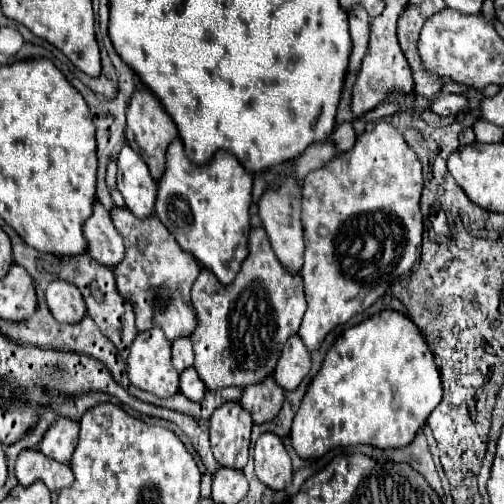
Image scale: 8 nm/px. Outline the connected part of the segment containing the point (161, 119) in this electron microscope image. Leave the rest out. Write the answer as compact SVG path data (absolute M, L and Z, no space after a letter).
M137 90L129 102L127 108L127 130L125 130L127 144L141 154L145 164L149 166L149 172L155 182L161 180L161 174L165 172L165 152L167 146L177 138L177 126L169 118L169 114L163 110L161 102L149 92L149 90Z

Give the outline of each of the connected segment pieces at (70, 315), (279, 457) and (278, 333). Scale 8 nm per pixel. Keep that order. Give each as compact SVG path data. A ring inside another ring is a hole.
M53 280L45 292L45 300L49 312L57 318L57 322L73 324L87 316L85 300L81 298L79 288L65 280Z
M271 432L259 436L255 444L255 474L271 490L285 490L291 486L291 458L279 436Z
M263 228L251 230L249 256L235 282L223 286L209 270L201 270L193 284L191 302L199 318L197 330L191 334L195 370L207 388L249 386L271 376L287 338L299 330L305 314L303 280L283 268Z

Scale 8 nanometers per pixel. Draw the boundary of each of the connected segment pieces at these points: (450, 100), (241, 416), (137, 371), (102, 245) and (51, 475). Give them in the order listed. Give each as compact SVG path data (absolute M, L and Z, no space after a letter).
M437 94L437 98L429 104L429 110L437 116L455 116L461 108L469 110L469 100L461 94Z
M227 402L213 412L209 424L211 448L221 466L243 470L249 456L251 426L253 420L247 410L241 410L239 402Z
M157 326L147 332L139 332L133 340L127 358L127 378L133 386L161 398L169 398L179 392L179 372L171 364L171 342Z
M101 202L95 204L91 218L83 226L85 238L89 242L89 256L97 260L101 266L115 268L125 258L125 246L121 234L115 230L109 212Z
M23 450L15 464L15 474L21 486L29 486L41 480L49 490L57 492L69 488L75 478L67 464L43 456L39 450Z

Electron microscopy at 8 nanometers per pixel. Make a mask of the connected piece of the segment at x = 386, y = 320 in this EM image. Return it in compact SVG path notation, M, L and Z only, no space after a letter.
M383 310L383 312L379 312L379 314L371 316L371 318L367 318L365 322L361 322L361 324L357 324L357 326L345 330L343 336L339 336L337 342L327 350L327 356L325 356L325 360L323 360L323 366L319 368L317 376L315 376L313 382L309 384L307 394L305 394L305 398L303 398L303 402L301 402L301 406L299 406L297 414L295 414L295 418L293 418L293 426L291 426L291 434L289 434L289 436L291 436L291 444L293 444L295 452L297 452L301 458L319 458L319 456L327 454L329 450L333 450L333 448L337 448L337 446L357 446L357 444L369 444L369 446L381 448L381 450L405 448L405 446L409 446L409 442L413 442L417 430L425 426L425 422L427 422L431 410L441 402L441 394L443 394L443 390L441 390L439 368L437 368L437 364L435 364L435 358L433 358L433 354L431 354L431 350L429 350L429 346L427 346L427 342L425 342L425 338L423 338L423 334L419 332L419 328L417 328L407 316L403 316L403 314L395 312L395 310Z

